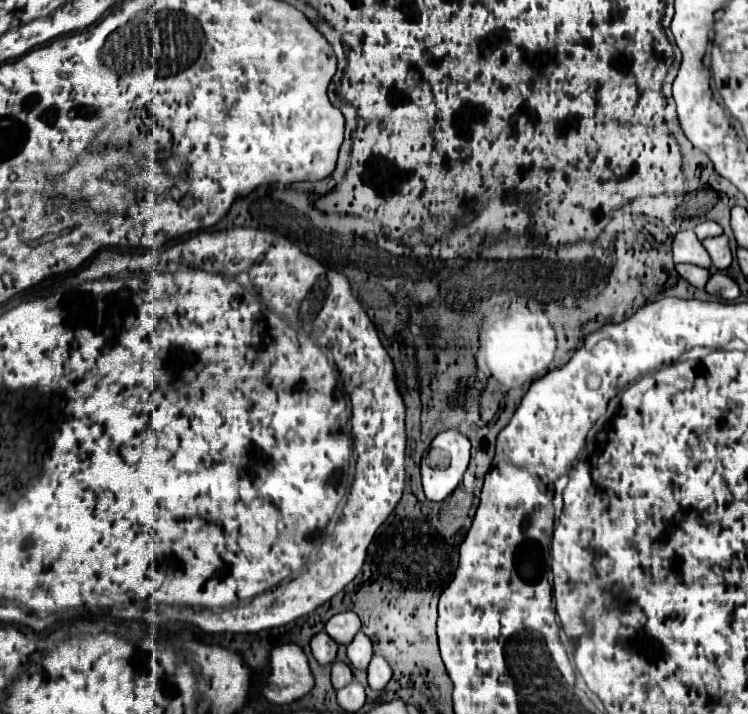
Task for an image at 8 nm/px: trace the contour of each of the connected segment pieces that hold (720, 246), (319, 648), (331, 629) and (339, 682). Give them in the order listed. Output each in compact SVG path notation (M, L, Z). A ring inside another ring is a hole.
M724 234L716 236L716 238L706 238L706 240L702 240L702 244L708 250L714 268L724 270L730 266L732 254L730 254L730 246L728 246L728 238Z
M318 632L310 640L310 650L312 650L312 656L318 660L318 664L326 666L326 664L332 664L336 660L338 644L326 632Z
M340 612L336 616L332 616L326 624L326 632L338 642L348 646L354 638L354 634L358 634L360 630L360 618L354 612Z
M338 660L332 664L332 684L334 684L336 690L340 690L342 686L350 684L352 678L354 678L354 676L352 676L352 670L350 670L348 664L338 662Z

